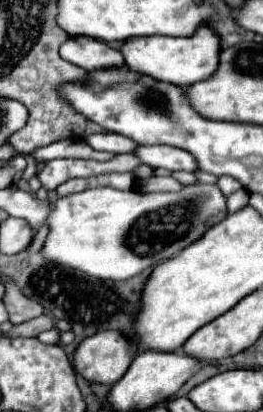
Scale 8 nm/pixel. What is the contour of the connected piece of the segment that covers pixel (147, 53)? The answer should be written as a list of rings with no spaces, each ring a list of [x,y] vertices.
[[[202,25],[190,37],[138,37],[128,39],[122,45],[124,61],[134,67],[134,71],[142,71],[154,79],[162,79],[166,83],[174,83],[178,87],[188,87],[196,81],[204,81],[212,77],[218,69],[220,61],[220,37],[210,25]]]

